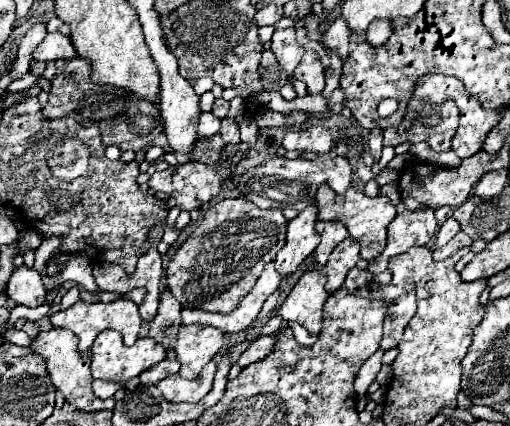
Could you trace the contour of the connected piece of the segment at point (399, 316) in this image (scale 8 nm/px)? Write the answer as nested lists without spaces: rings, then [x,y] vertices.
[[[405,280],[399,286],[381,288],[381,300],[387,302],[381,350],[391,350],[401,342],[405,326],[415,316],[415,284]]]

